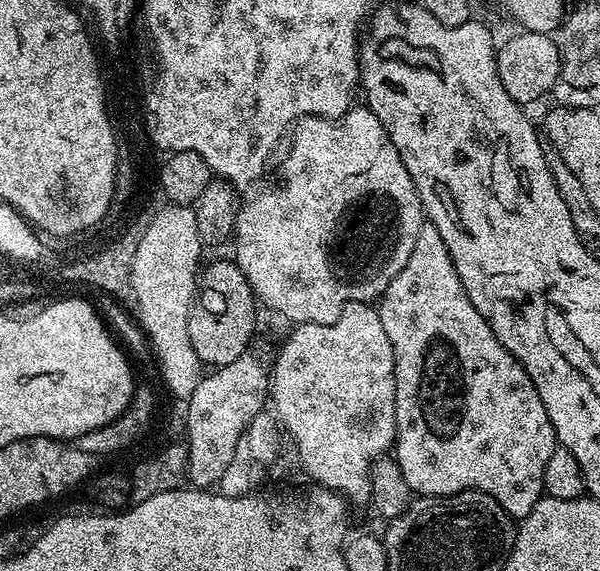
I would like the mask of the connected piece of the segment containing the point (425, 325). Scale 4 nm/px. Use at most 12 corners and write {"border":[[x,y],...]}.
{"border":[[438,228],[380,295],[413,495],[514,520],[558,445]]}

